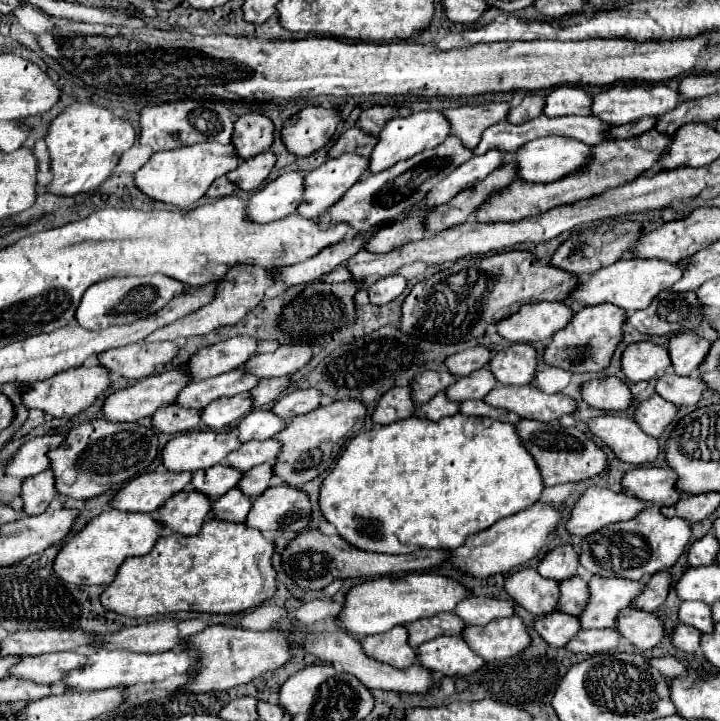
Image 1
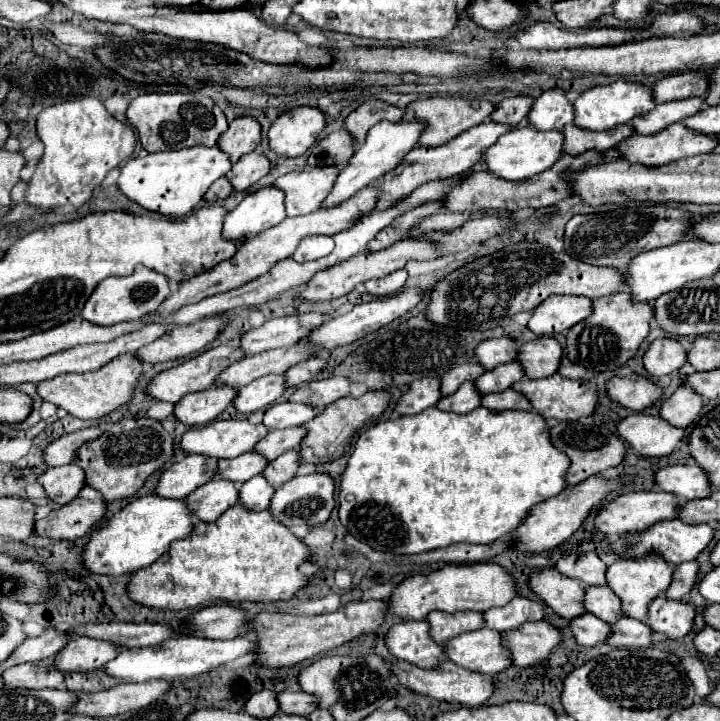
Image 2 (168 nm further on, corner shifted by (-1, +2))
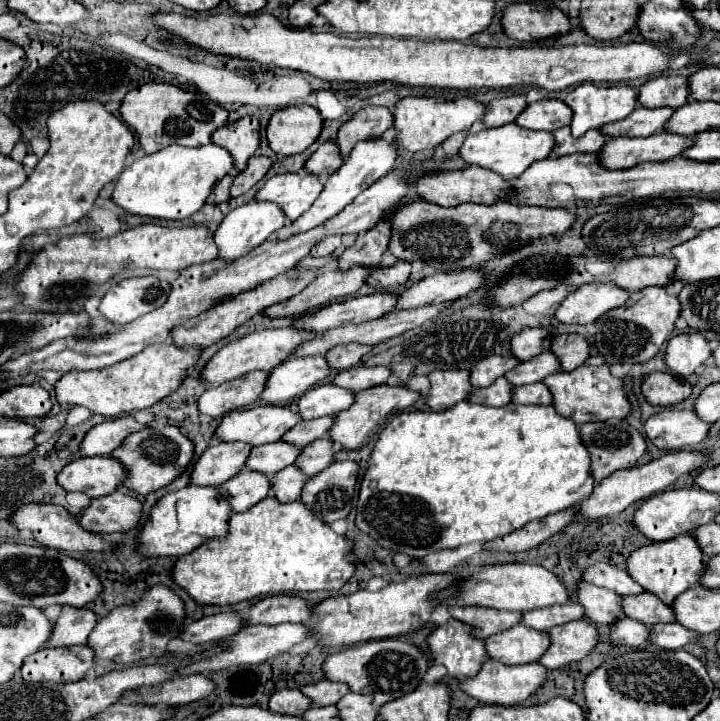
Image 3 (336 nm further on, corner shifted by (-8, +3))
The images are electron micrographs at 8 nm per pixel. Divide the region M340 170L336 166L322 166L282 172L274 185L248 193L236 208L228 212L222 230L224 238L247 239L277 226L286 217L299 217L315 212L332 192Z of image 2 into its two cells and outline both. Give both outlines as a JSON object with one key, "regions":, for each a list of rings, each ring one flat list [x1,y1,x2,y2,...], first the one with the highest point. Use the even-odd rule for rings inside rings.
{"regions":[[[322,166,282,172,273,184,285,194,287,217,299,217,319,209,332,192,340,170,336,166]],[[276,185,264,186,248,193,224,219,223,236,247,239,277,226,286,219,285,194]]]}

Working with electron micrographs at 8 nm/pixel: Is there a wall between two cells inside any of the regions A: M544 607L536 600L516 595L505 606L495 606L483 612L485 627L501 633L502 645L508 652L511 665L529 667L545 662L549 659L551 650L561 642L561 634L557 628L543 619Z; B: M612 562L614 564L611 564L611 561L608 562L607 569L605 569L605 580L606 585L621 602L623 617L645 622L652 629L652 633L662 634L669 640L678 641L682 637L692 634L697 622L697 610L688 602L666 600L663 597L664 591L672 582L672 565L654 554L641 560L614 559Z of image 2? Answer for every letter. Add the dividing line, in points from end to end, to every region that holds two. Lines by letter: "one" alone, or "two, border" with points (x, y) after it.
A: two, border (542, 619), (524, 621), (516, 627), (501, 633)
B: two, border (662, 595), (658, 595), (647, 606), (645, 621)

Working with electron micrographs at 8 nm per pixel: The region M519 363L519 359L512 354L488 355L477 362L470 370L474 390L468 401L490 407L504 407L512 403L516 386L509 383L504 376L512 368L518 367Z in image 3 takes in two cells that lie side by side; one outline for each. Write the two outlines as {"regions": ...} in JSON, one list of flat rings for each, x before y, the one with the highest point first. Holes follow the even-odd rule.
{"regions":[[[512,354,488,355,470,370,471,383,474,388,490,387,497,378,505,376,512,368,518,367,519,363,519,359]],[[497,378,493,385,484,388,474,388,470,395,470,403,488,405,490,407,504,407,512,403,512,397,516,386,509,383,507,378]]]}

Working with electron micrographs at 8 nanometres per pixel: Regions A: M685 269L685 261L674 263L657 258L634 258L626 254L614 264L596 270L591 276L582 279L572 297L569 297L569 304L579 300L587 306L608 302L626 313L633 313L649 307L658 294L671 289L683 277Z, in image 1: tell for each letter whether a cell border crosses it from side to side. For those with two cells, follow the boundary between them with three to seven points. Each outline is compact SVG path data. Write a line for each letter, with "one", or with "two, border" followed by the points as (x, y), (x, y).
A: one

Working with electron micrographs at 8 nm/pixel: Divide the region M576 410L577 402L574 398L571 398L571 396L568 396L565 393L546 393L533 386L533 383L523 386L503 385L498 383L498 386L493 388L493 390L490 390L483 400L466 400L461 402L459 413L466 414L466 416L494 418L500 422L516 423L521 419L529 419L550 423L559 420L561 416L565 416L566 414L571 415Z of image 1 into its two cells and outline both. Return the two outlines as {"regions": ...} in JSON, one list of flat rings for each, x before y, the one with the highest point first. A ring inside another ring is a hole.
{"regions":[[[498,383,496,388,490,390,485,398,484,402,487,402,490,406,496,406,503,408,507,411,515,411,522,419,537,420,538,422,553,422,565,416,566,414,573,414,577,410,577,402,571,396,565,393,546,393,539,388,533,386,533,383,529,383,523,386,503,385]],[[466,400,460,403,459,413,466,416,494,418,500,422,519,422,522,418,515,411,507,411,503,408,490,406,483,400]]]}

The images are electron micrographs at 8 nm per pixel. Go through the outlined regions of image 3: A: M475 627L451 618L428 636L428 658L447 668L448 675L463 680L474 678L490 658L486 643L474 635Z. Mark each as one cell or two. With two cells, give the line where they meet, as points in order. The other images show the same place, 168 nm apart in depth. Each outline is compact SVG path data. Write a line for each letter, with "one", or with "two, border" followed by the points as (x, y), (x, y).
A: one

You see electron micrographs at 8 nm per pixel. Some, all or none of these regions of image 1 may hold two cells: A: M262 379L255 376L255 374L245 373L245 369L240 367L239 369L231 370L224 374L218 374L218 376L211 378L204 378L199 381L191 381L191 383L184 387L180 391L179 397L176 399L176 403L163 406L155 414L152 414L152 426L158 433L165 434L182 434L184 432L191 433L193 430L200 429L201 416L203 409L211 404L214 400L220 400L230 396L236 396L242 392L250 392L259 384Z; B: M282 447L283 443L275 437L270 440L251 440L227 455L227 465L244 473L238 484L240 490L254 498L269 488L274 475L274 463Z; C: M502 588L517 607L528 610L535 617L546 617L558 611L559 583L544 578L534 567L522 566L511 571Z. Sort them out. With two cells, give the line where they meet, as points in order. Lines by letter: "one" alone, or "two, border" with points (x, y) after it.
A: two, border (175, 404), (181, 405), (184, 408), (202, 409)
B: two, border (273, 463), (269, 461), (259, 463), (243, 472)
C: one

